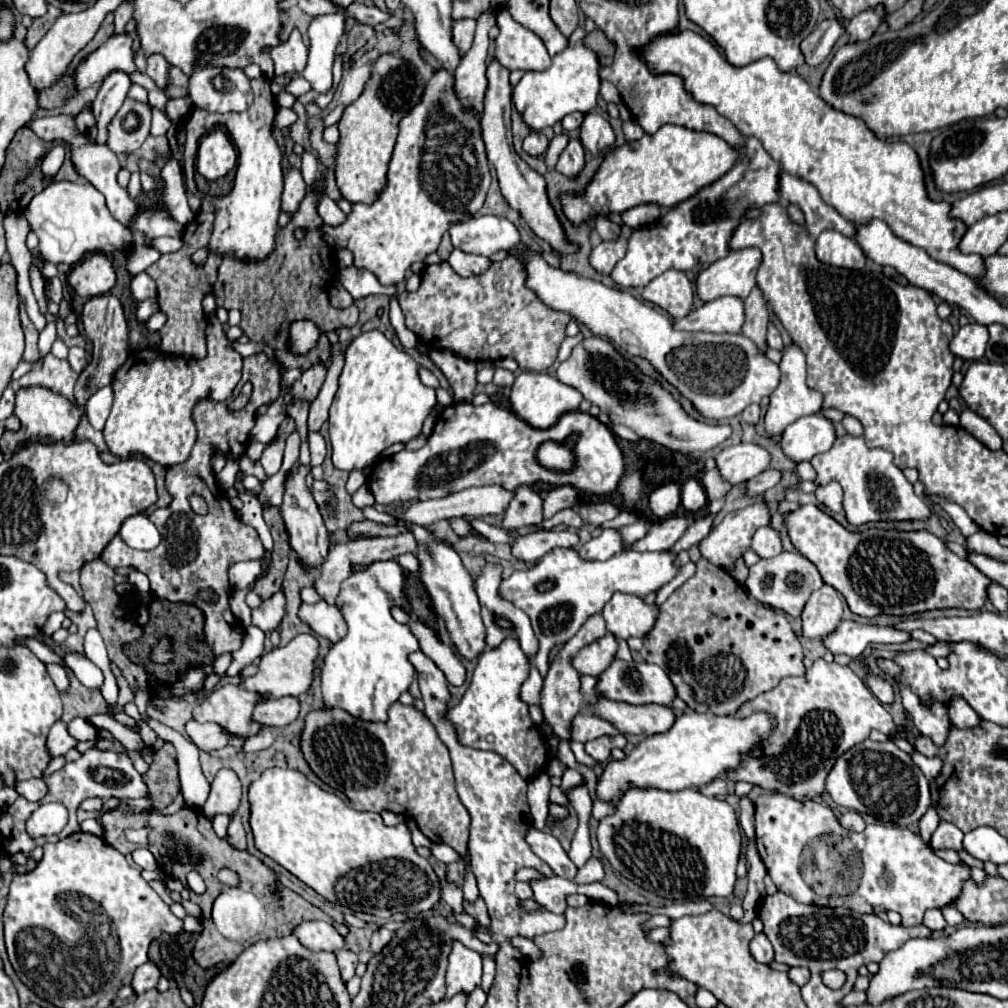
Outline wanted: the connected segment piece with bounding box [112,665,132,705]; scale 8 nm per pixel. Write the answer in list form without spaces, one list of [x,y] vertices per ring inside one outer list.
[[[112,665],[112,671],[114,671],[114,675],[116,675],[116,679],[118,679],[118,687],[120,687],[120,705],[122,703],[126,703],[126,701],[130,701],[128,697],[132,697],[132,691],[130,691],[130,687],[128,687],[128,683],[126,683],[126,679],[120,675],[120,671],[118,671],[118,667],[116,665]]]

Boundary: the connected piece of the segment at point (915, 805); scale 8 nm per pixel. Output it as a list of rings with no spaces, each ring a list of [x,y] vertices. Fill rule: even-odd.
[[[866,739],[846,751],[832,767],[826,781],[826,791],[830,793],[834,803],[842,807],[854,809],[858,813],[872,813],[872,817],[898,827],[916,823],[930,807],[928,779],[918,769],[918,765],[914,769],[914,761],[908,753],[900,751],[890,741],[874,743]]]

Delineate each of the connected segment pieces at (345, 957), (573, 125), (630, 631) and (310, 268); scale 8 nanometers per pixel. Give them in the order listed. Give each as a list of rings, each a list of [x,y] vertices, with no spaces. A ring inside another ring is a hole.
[[[338,951],[336,953],[338,957],[338,965],[340,965],[340,973],[342,973],[342,981],[348,983],[352,977],[354,977],[354,969],[356,969],[356,963],[358,963],[358,957],[352,953],[352,951]]]
[[[570,113],[570,115],[566,115],[564,119],[562,119],[562,125],[564,125],[564,129],[568,131],[568,133],[574,133],[580,125],[582,125],[582,121],[584,121],[584,115],[582,113]]]
[[[614,593],[614,597],[604,605],[602,615],[606,619],[608,631],[616,637],[644,637],[658,619],[658,605],[648,605],[642,597]]]
[[[308,193],[302,201],[298,213],[290,219],[290,223],[278,231],[276,247],[266,261],[238,261],[236,257],[224,257],[218,279],[214,283],[216,303],[224,309],[240,309],[242,321],[240,327],[250,341],[264,341],[276,349],[276,357],[284,367],[310,367],[324,363],[330,355],[330,343],[326,335],[320,337],[318,345],[304,357],[294,357],[288,351],[288,325],[294,319],[310,319],[314,321],[322,333],[348,327],[358,323],[358,309],[350,305],[348,309],[334,309],[328,301],[328,289],[336,277],[336,251],[326,245],[320,235],[322,219],[316,213],[318,197],[316,193]],[[306,227],[306,237],[302,241],[294,239],[294,229]]]

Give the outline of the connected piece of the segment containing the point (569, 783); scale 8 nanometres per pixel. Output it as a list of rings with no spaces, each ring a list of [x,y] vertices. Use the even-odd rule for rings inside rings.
[[[566,769],[564,775],[562,775],[562,787],[566,787],[566,789],[576,787],[576,785],[580,785],[582,781],[584,781],[584,777],[582,777],[578,771],[574,771],[574,769]]]

